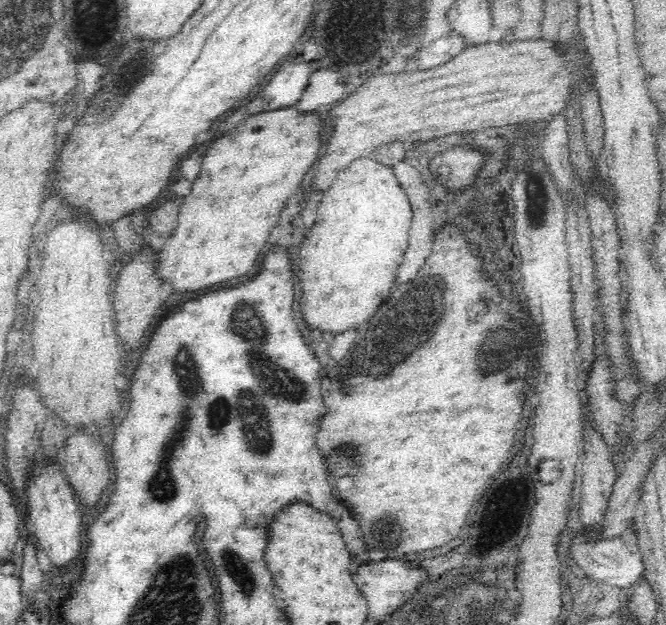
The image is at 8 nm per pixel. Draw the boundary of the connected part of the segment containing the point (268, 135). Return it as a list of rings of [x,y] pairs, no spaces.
[[[296,108],[276,110],[260,116],[252,116],[238,124],[232,132],[216,140],[202,162],[200,176],[192,184],[192,192],[184,198],[180,206],[180,222],[172,230],[164,248],[160,250],[158,262],[152,264],[154,278],[158,276],[164,284],[170,284],[174,294],[202,292],[208,288],[224,288],[232,278],[248,276],[266,242],[270,230],[278,224],[278,216],[284,210],[284,202],[298,190],[300,180],[316,162],[318,154],[318,132],[322,124],[316,114],[296,114]]]

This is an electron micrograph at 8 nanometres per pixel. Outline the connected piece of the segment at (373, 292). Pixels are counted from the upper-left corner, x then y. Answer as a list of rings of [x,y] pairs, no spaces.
[[[392,140],[392,142],[386,142],[386,144],[380,144],[372,156],[376,158],[356,158],[356,160],[350,160],[342,170],[337,171],[338,176],[336,180],[332,182],[332,186],[324,192],[322,196],[322,202],[318,204],[318,220],[314,224],[314,228],[310,230],[310,236],[306,238],[302,250],[299,250],[299,268],[300,272],[300,284],[302,284],[302,310],[306,312],[304,314],[304,320],[312,326],[312,328],[322,328],[322,330],[328,330],[328,332],[342,332],[346,330],[348,326],[358,326],[362,324],[368,316],[372,316],[376,312],[376,308],[388,298],[390,294],[390,288],[394,284],[394,274],[396,274],[396,268],[400,266],[408,246],[410,246],[410,233],[413,221],[413,208],[411,202],[409,201],[409,196],[407,191],[400,184],[399,178],[396,176],[393,165],[398,162],[398,160],[404,158],[404,140]]]

